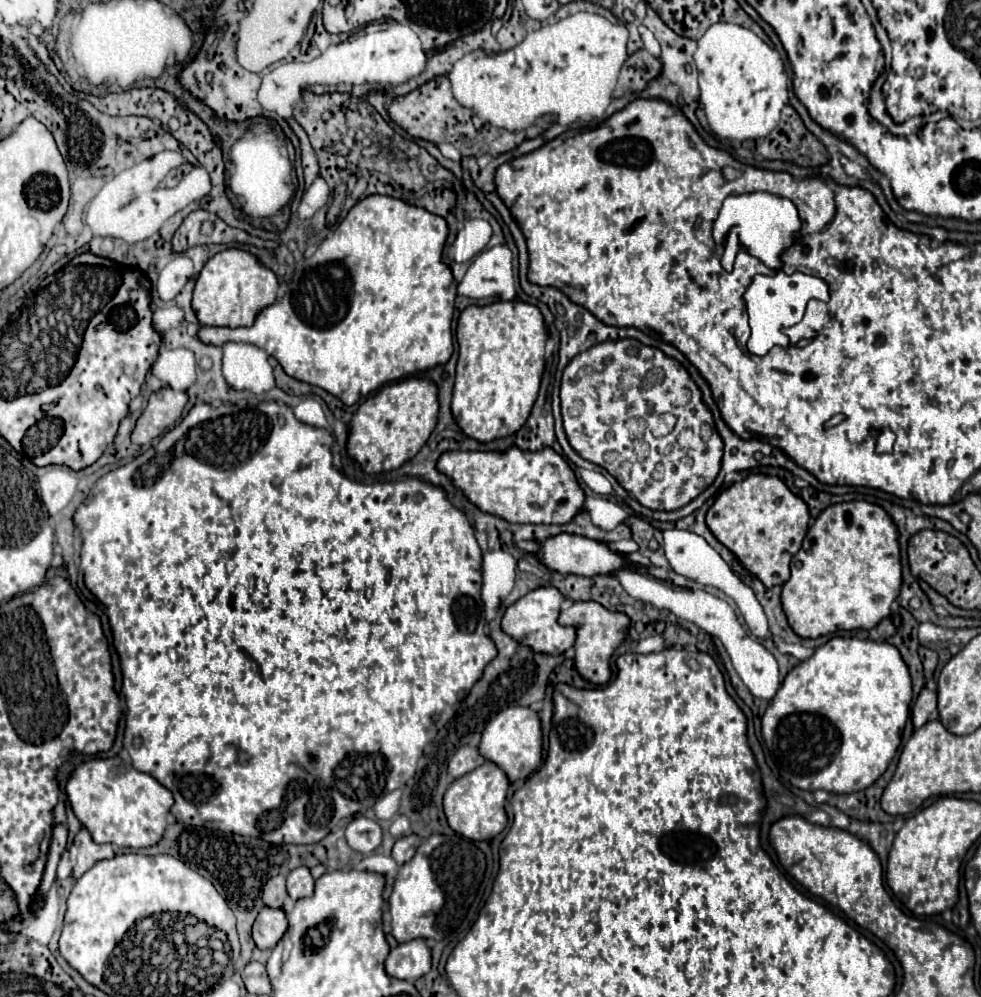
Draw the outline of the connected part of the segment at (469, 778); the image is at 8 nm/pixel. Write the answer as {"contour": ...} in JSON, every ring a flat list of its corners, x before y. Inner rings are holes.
{"contour":[[486,761,484,765,476,767,474,771,458,777,452,781,444,795,444,813,448,819,448,825,462,833,468,839,474,841,488,841,496,837,508,823,506,815,506,795,508,795,508,777,506,773,492,761]]}

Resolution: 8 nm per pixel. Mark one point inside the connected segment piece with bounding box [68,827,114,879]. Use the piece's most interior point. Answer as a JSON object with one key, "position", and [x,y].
{"position":[83,852]}

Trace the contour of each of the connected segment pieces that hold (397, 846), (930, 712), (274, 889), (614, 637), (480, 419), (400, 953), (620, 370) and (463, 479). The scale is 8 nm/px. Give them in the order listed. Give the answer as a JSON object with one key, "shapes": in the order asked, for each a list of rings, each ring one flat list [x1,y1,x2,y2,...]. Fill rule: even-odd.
{"shapes":[[[406,835,406,837,400,837,396,843,394,843,394,849,392,849,392,857,396,859,398,865,404,865,406,861,410,861,420,845,420,837,418,835]],[[922,689,914,707,912,707,912,723,918,729,920,725,938,719,938,707,936,707,936,691]],[[276,875,270,877,262,889,262,901,264,905,272,905,272,907,282,907,284,899,286,899,286,877,284,875]],[[574,601,562,609,558,621,562,625,572,625,578,631,578,637,574,643,574,647,576,647,574,661,576,661,578,673,594,685,608,683,612,677,610,657,616,651,616,647,624,641,624,637,628,635,630,617,626,613,620,613,620,611,608,611,604,605,600,605,596,601]],[[494,301,490,305,466,307,456,325,456,339,460,347,456,365,456,385,452,397,452,413,458,427,476,441,492,441,516,433,528,419,538,395,540,377,544,373,544,343,546,325,540,309,524,301]],[[424,939,400,943,390,951,386,959,386,973,404,981,414,981,430,973,430,967,432,967,432,955]],[[624,339,624,341,606,341,606,343,600,343,600,345,594,345,592,349,586,349,584,353,576,355,568,367,564,369,564,375,562,375,562,387,560,387,560,399,562,399,562,417,564,417,564,429,568,433,568,441,570,445,588,461,604,467,634,499,638,499,644,507,648,509,658,509,658,511,674,511,674,509,680,509,684,505,688,505,692,499,696,499,706,487,712,485,712,481,716,479,718,471,720,471,720,457,722,457,722,447,724,443,720,441,720,435,716,433,714,425,712,425,712,413,706,409,706,405,702,403,702,397,700,397,700,389,696,387,696,383,688,377,688,371,672,357,660,353,660,349,656,347,646,347,642,345,640,341,636,339],[660,415,674,415,676,417,676,425,672,427,670,433,666,433,664,437,660,435,654,435,652,433,652,427,654,427,654,421,656,417]],[[516,445,508,447,506,451,450,451,438,459,438,471,446,473,452,483,466,493,466,497,482,511,498,515,510,523,556,523,564,525,570,523,584,505,584,491,578,485,574,471,570,469,568,461,558,455,552,447,544,447,540,451,522,451]]]}

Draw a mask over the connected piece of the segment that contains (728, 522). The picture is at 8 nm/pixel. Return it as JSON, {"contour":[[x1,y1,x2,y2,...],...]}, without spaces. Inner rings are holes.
{"contour":[[748,475,724,489,706,515,706,523,742,565,766,587,784,585,790,577,790,559,798,553,808,531,810,513,806,503,794,495,784,481,772,475]]}

